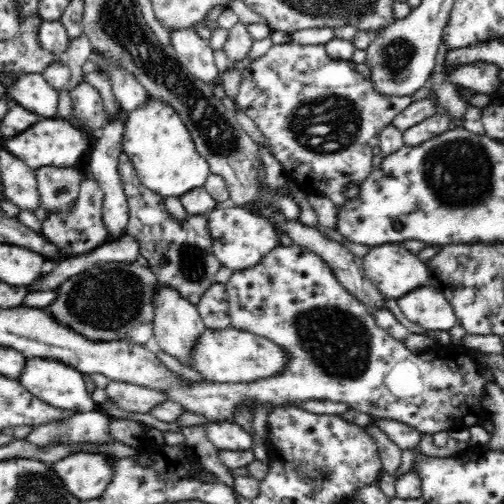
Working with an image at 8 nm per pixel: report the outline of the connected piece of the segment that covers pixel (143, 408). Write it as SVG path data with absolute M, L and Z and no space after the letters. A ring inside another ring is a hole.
M109 380L105 387L106 398L129 413L146 414L154 406L169 400L166 393L137 384Z

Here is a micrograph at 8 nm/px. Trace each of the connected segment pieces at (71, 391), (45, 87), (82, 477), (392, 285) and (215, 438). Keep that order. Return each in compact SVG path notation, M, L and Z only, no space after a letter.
M26 357L23 371L17 381L28 392L53 407L76 411L77 413L88 412L98 408L86 391L83 373L58 360Z
M42 73L22 76L11 90L13 102L44 119L58 117L58 94Z
M76 452L55 462L52 469L81 501L100 499L114 476L112 463L100 453Z
M382 243L370 247L362 260L366 278L372 280L372 284L385 298L399 299L429 282L427 264L417 254L407 250L403 243Z
M220 421L205 426L208 440L220 451L240 451L254 449L250 433L233 422Z

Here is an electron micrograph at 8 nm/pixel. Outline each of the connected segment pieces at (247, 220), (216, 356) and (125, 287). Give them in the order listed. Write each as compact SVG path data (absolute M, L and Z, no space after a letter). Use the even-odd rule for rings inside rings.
M244 207L213 209L206 214L208 228L213 240L211 250L226 268L241 271L258 264L273 248L280 245L280 231L261 215Z
M234 327L224 330L206 328L204 334L198 338L196 346L192 348L192 364L206 380L211 382L254 382L260 378L278 376L284 372L288 362L288 353L280 345L252 332Z
M103 262L65 280L58 287L56 300L43 310L94 342L130 340L134 344L146 344L153 335L152 293L158 284L149 266L136 262Z

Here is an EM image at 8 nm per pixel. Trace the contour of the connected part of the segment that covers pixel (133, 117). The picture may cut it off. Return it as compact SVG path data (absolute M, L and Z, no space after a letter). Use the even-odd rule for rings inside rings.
M154 97L127 113L122 138L123 152L132 161L140 182L157 195L178 197L190 190L203 187L210 176L209 164L198 151L188 127L176 109Z

